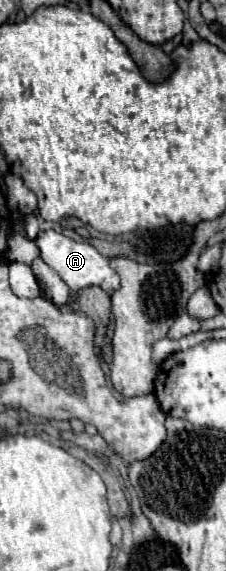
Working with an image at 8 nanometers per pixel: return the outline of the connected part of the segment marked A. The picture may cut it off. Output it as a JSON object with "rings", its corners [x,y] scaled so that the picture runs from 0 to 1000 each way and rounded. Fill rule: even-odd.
{"rings":[[[226,401],[226,405],[181,408],[155,419],[155,426],[181,440],[181,454],[296,496],[296,503],[305,503],[305,531],[296,534],[323,534],[341,527],[341,513],[394,499],[438,499],[473,513],[509,513],[527,506],[527,482],[482,468],[482,454],[456,450],[385,422],[323,422],[323,419],[288,415],[279,408],[252,408]]]}

